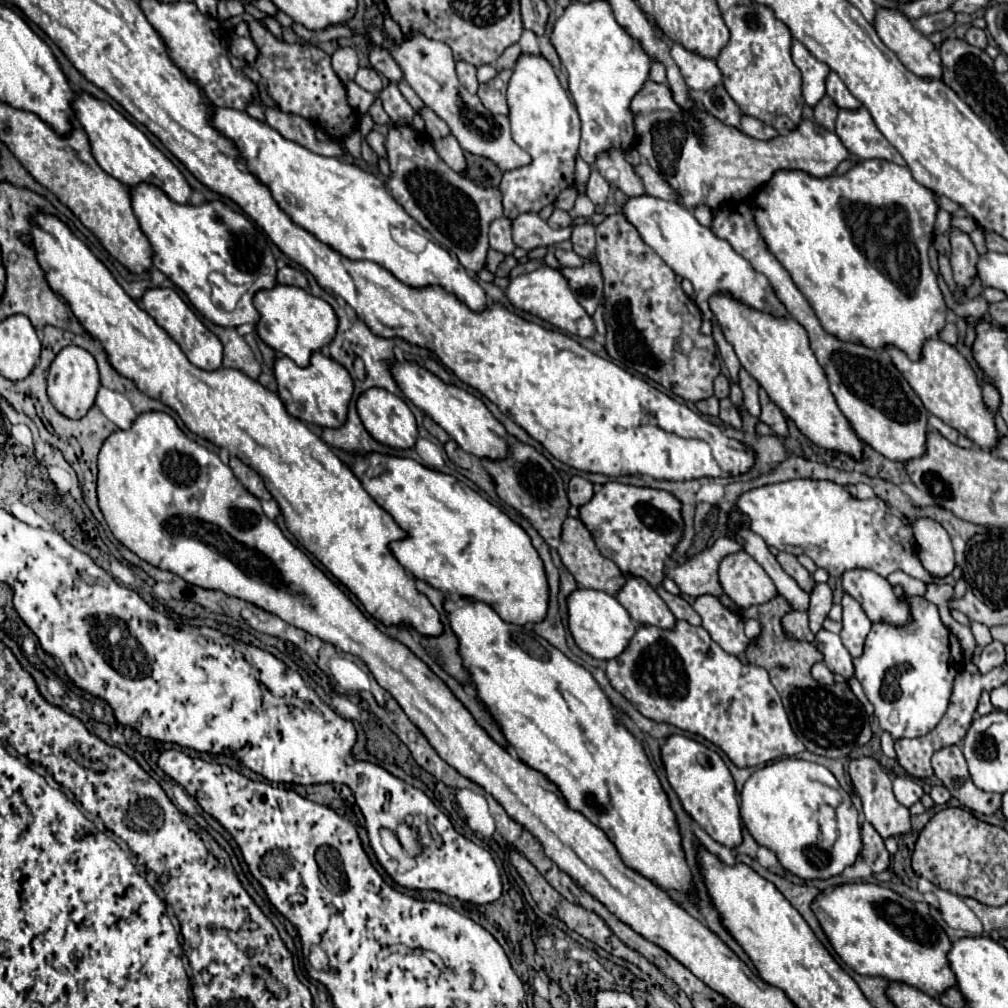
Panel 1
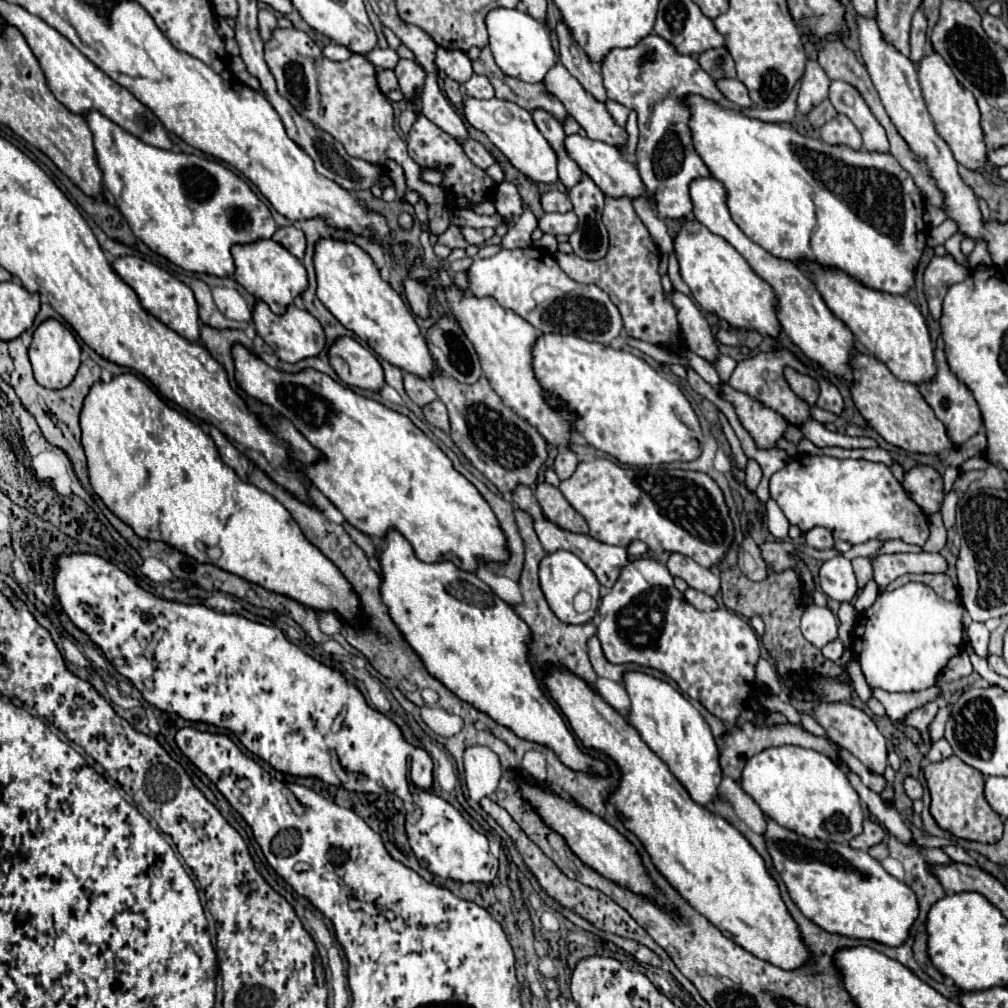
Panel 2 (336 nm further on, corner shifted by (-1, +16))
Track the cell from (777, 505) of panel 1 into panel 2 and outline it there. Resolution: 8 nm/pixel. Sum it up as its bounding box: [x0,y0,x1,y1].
[770,456,928,546]

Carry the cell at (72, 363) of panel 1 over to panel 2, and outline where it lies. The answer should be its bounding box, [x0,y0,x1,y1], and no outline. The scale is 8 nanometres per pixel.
[28,320,80,390]

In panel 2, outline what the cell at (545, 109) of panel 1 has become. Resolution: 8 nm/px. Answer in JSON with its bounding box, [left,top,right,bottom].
[486,8,556,84]

